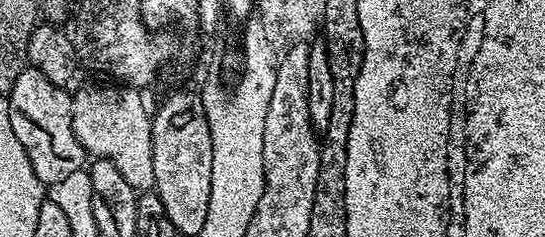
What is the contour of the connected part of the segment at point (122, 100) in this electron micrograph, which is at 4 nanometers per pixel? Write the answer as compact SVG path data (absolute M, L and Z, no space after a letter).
M106 84L110 86L90 86L87 90L82 90L79 94L73 95L74 100L74 131L80 140L80 144L86 150L87 155L93 156L95 159L107 158L112 164L116 164L116 168L120 168L124 178L128 180L128 184L132 184L132 188L139 192L150 192L155 189L154 169L152 168L152 132L150 131L151 115L146 114L146 102L141 98L139 91L134 88L127 88L121 84Z

